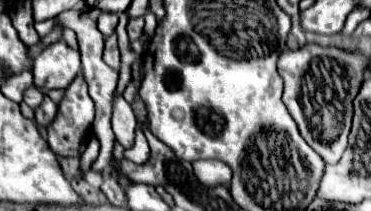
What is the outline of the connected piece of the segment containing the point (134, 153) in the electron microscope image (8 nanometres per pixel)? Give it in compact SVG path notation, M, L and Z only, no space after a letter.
M137 124L136 138L133 147L124 151L126 159L136 163L143 164L150 157L150 148L148 141L141 129L141 124Z

